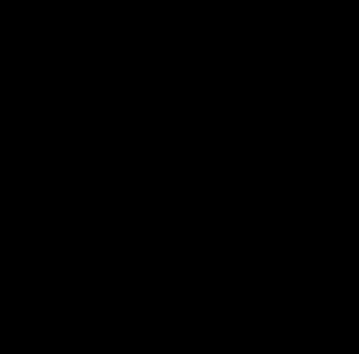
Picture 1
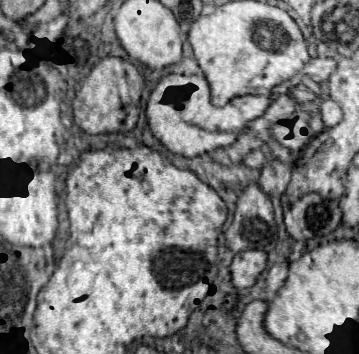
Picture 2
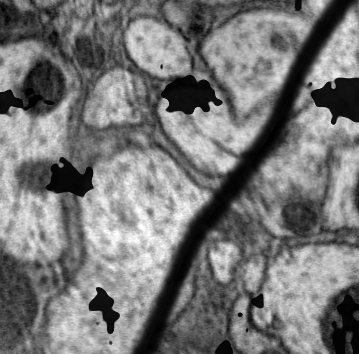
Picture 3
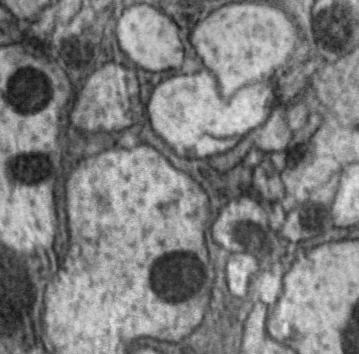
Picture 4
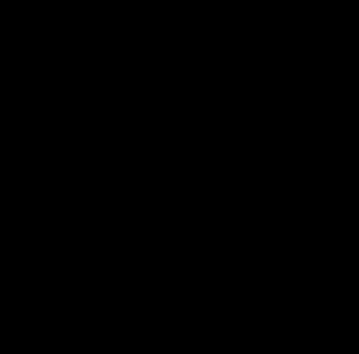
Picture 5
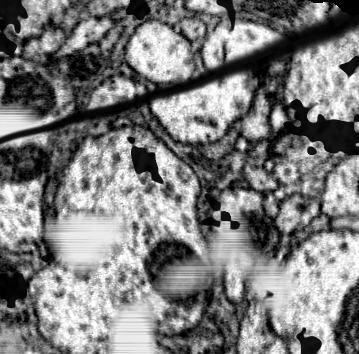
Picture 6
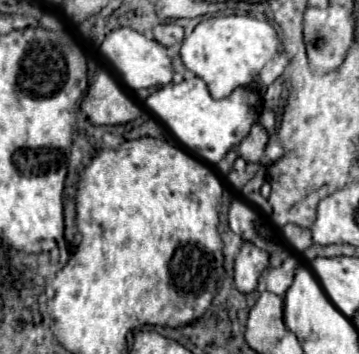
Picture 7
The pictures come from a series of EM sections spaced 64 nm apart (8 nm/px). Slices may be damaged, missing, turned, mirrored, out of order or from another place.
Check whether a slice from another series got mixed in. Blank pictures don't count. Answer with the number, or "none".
none

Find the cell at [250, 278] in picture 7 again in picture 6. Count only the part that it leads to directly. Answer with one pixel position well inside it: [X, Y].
[239, 267]

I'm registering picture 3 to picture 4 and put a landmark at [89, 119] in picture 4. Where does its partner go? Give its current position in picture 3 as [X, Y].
[99, 117]

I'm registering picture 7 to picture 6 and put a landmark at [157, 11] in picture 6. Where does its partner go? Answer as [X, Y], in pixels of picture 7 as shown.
[127, 18]

